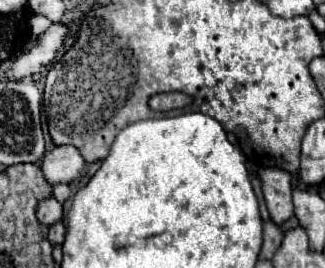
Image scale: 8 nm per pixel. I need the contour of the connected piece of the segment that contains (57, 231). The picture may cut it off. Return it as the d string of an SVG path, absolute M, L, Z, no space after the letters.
M59 220L49 226L49 242L55 246L55 244L63 244L63 240L65 240L65 226Z

